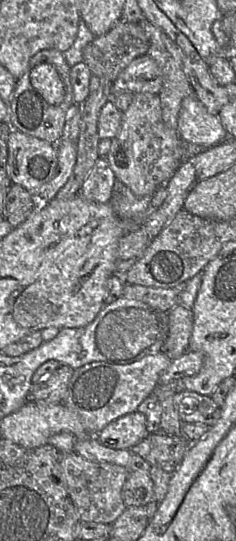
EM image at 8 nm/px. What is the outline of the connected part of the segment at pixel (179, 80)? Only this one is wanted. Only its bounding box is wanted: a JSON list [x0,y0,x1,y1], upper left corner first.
[139,17,194,130]

